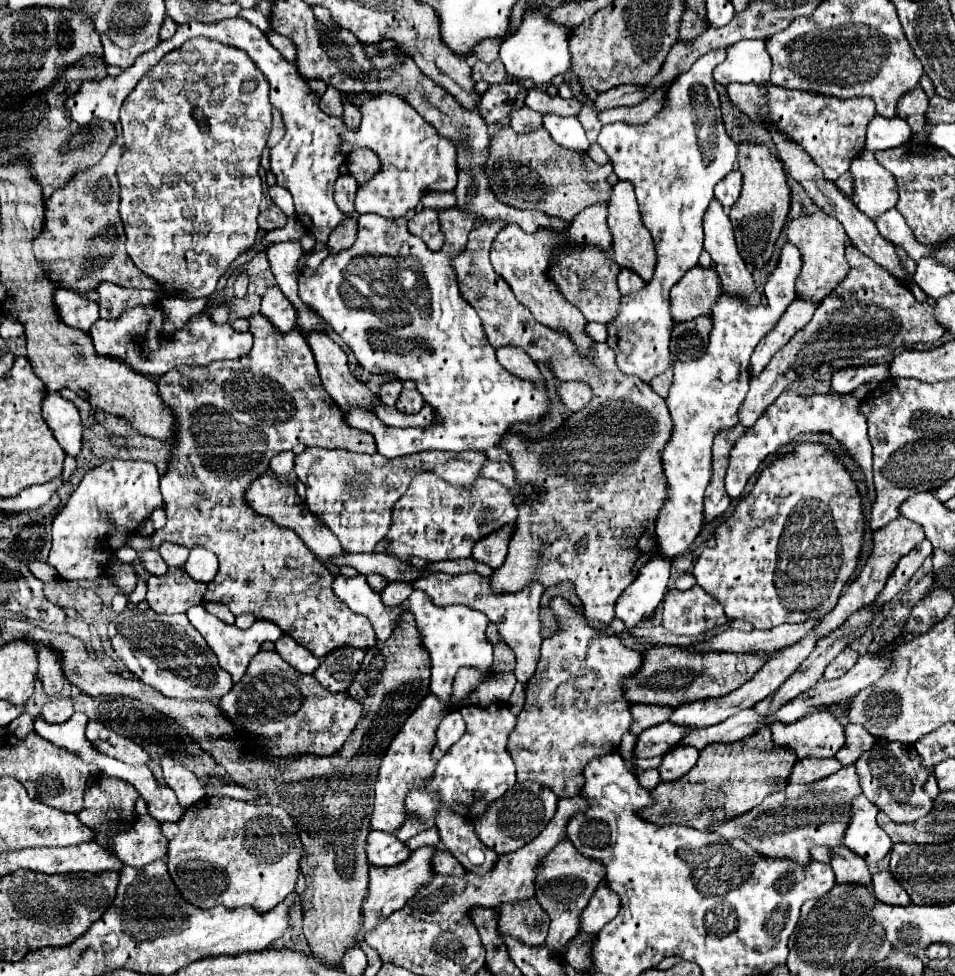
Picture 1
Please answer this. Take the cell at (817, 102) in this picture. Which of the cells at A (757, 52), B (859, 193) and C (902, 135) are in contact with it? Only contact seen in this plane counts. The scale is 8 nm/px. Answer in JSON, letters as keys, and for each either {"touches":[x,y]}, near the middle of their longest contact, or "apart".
{"A":{"touches":[747,83]},"B":{"touches":[853,158]},"C":{"touches":[866,129]}}

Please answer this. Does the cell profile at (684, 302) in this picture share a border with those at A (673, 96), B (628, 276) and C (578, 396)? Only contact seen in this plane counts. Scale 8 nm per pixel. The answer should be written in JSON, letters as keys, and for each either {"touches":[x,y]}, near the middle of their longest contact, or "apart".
{"A":{"touches":[670,291]},"B":"apart","C":"apart"}

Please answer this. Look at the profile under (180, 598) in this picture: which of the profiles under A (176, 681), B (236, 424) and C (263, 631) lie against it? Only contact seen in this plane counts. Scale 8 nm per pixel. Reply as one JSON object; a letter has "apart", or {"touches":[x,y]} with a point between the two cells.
{"A":{"touches":[166,612]},"B":{"touches":[204,593]},"C":{"touches":[192,606]}}

